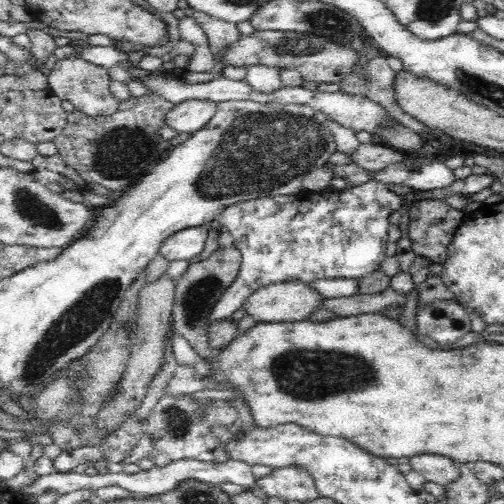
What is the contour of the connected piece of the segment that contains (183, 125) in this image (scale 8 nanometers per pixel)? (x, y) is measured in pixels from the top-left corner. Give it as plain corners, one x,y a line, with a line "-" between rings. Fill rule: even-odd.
186,100
174,105
165,122
177,133
202,130
217,112
217,104
206,100

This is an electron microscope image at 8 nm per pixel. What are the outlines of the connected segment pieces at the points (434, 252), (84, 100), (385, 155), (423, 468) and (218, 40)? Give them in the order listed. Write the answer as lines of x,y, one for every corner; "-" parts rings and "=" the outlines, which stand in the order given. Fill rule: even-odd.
444,198
420,200
420,202
411,203
409,207
408,233
413,251
417,256
425,258
429,262
443,264
448,256
448,247
453,234
466,218
465,212
452,208
452,206
446,204
=
77,56
64,58
57,61
50,74
48,74
48,85
53,94
62,101
70,101
75,110
88,116
111,116
118,110
119,101
110,93
110,84
107,68
90,64
90,62
=
381,143
360,144
350,157
350,162
369,170
369,172
380,172
382,168
390,164
402,162
403,154
386,147
=
419,454
409,457
411,470
424,476
425,482
444,486
459,477
457,463
439,454
=
195,11
192,17
204,30
207,39
209,40
210,48
212,48
214,60
216,62
211,71
214,76
222,77
222,70
225,67
224,62
220,60
220,54
224,52
224,46
230,46
232,42
237,41
242,34
238,31
236,23
226,22
218,18
214,18
204,12

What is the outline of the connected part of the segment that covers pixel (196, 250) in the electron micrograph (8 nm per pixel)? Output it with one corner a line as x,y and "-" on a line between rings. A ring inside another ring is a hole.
208,225
180,230
168,237
159,248
159,254
168,262
190,261
204,250

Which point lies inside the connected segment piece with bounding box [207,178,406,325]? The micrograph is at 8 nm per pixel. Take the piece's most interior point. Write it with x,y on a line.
309,235

